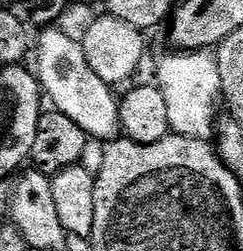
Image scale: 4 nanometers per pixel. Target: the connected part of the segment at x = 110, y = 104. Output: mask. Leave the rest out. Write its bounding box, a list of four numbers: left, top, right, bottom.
[37,26,120,142]

